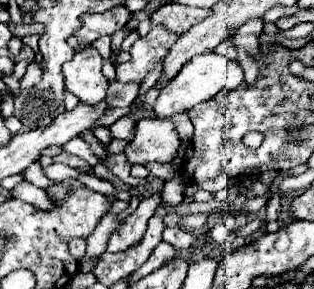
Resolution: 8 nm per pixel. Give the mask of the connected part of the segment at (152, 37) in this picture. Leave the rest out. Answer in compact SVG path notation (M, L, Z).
M154 26L146 36L138 38L130 50L130 62L118 64L118 82L138 82L142 84L144 76L154 68L158 60L164 60L168 48L176 42L168 30L160 30L160 26Z

